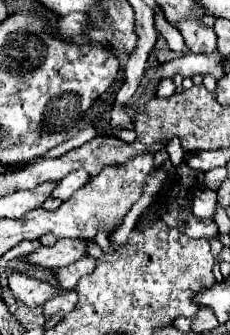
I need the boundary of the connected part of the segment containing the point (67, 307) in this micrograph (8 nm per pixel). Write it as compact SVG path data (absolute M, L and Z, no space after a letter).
M67 291L67 293L61 293L53 299L49 299L43 307L43 315L45 319L51 319L53 315L69 315L77 305L77 293L75 291Z

